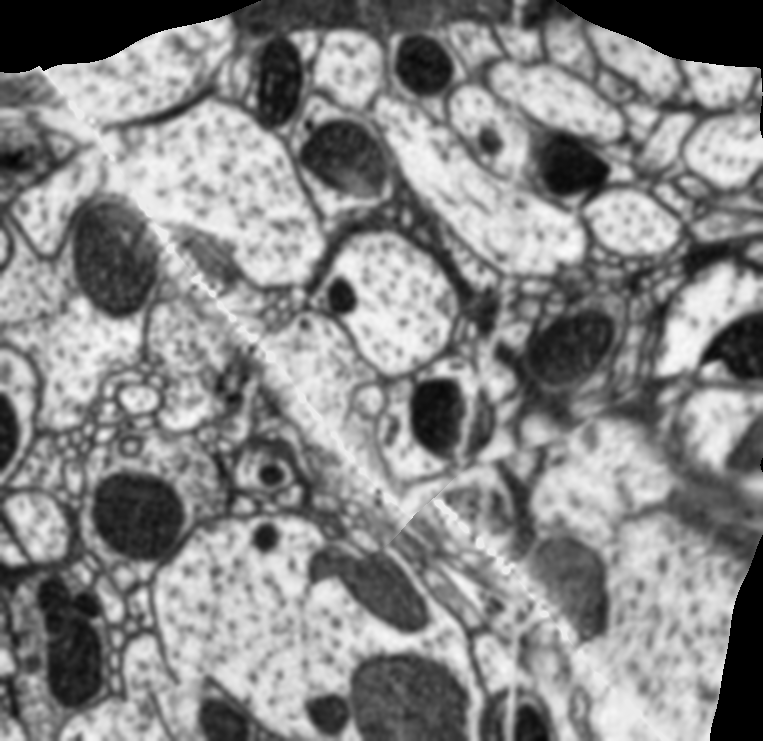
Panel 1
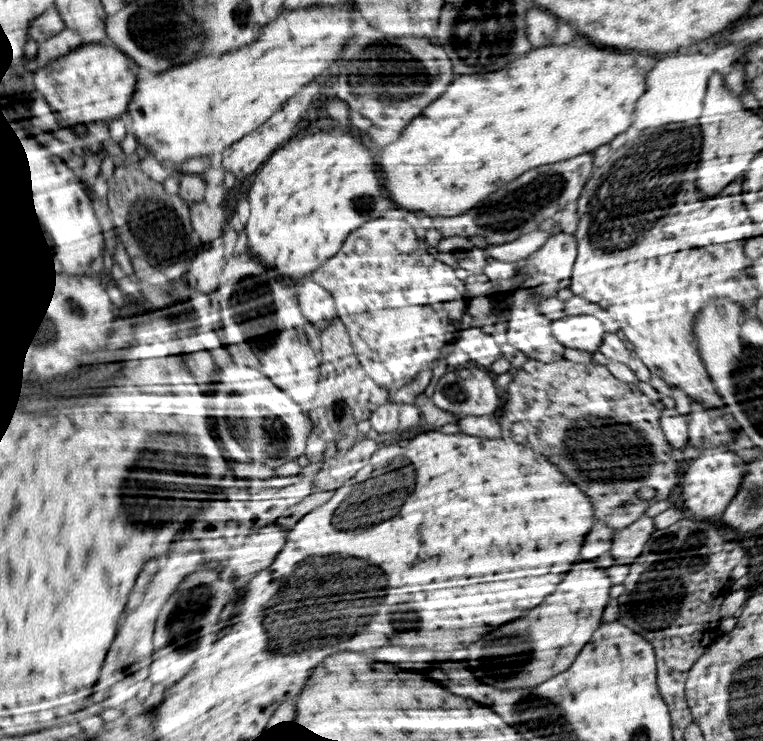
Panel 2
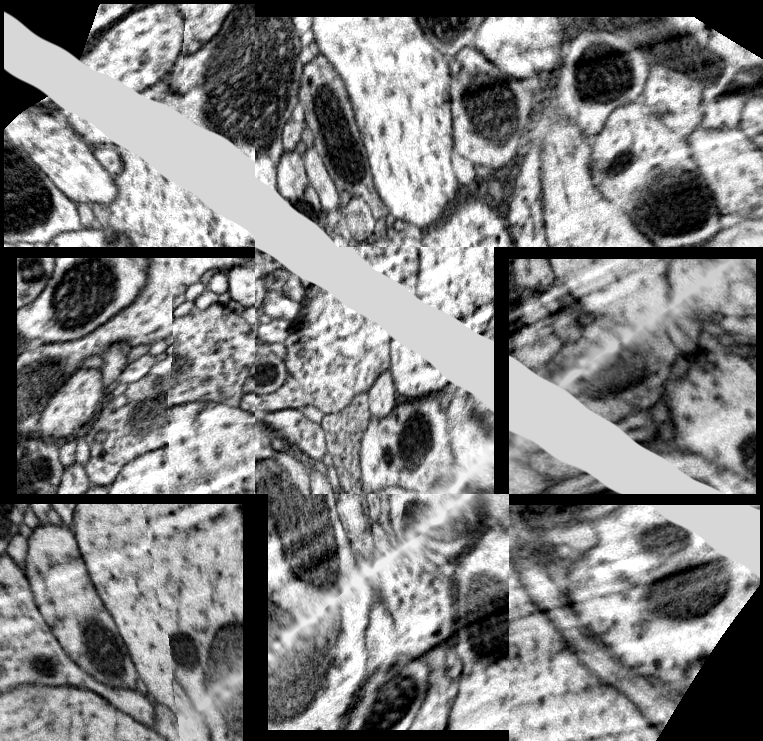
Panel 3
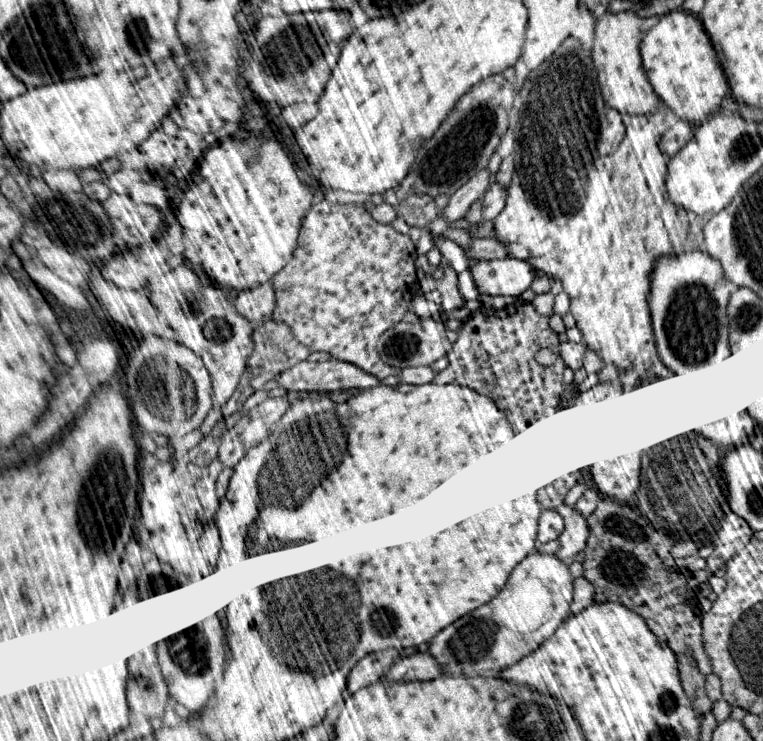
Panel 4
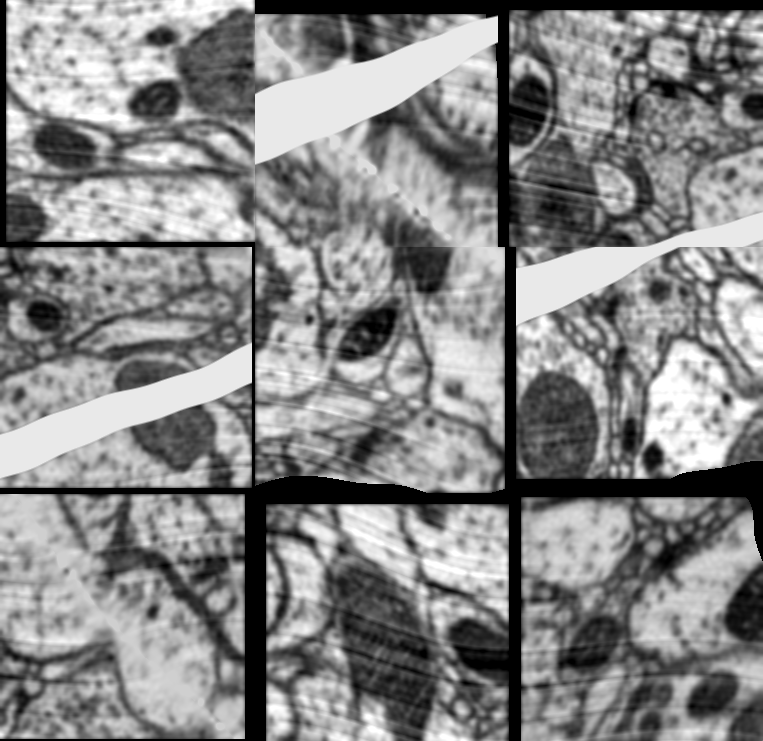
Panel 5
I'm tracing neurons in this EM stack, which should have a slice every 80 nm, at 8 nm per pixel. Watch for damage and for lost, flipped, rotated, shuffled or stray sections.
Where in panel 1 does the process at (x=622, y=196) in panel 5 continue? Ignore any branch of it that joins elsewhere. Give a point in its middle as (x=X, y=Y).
(x=43, y=532)

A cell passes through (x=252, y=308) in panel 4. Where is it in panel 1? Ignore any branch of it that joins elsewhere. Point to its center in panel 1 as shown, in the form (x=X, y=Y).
(x=371, y=402)

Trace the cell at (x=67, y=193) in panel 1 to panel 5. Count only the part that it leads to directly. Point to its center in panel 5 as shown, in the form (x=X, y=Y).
(x=305, y=587)

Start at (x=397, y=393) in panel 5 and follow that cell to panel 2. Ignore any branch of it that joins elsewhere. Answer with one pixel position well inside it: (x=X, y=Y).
(x=122, y=674)

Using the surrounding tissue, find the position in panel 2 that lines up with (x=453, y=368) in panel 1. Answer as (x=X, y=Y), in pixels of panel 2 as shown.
(x=241, y=252)

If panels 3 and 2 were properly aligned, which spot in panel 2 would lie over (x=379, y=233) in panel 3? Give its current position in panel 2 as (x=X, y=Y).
(x=434, y=245)

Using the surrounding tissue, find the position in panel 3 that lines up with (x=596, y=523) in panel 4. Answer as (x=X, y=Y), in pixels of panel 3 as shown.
(x=52, y=478)

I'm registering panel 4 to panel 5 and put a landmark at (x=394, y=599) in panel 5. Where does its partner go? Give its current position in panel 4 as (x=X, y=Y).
(x=545, y=84)

